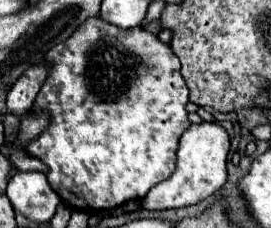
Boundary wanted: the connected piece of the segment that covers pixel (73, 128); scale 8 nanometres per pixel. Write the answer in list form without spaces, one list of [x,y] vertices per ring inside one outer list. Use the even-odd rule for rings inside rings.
[[[92,17],[90,21],[84,21],[70,39],[66,39],[62,45],[50,49],[50,53],[46,53],[46,61],[50,63],[50,75],[46,79],[46,83],[42,85],[38,97],[36,97],[36,105],[38,107],[46,107],[52,115],[52,123],[48,125],[48,129],[34,141],[30,141],[30,145],[26,147],[26,151],[44,161],[50,167],[48,173],[48,181],[52,185],[52,189],[56,189],[56,193],[60,195],[62,201],[66,201],[68,205],[72,205],[72,209],[86,209],[86,211],[110,211],[114,207],[120,207],[126,201],[140,201],[146,197],[146,193],[150,191],[150,187],[154,187],[156,183],[164,181],[166,177],[172,175],[174,165],[176,165],[176,151],[178,151],[178,139],[180,135],[190,127],[188,121],[188,111],[186,111],[186,103],[188,103],[188,87],[184,77],[180,75],[180,61],[178,57],[172,53],[172,49],[168,45],[164,45],[156,35],[148,33],[144,27],[134,27],[134,29],[120,29],[114,27],[98,17]]]

